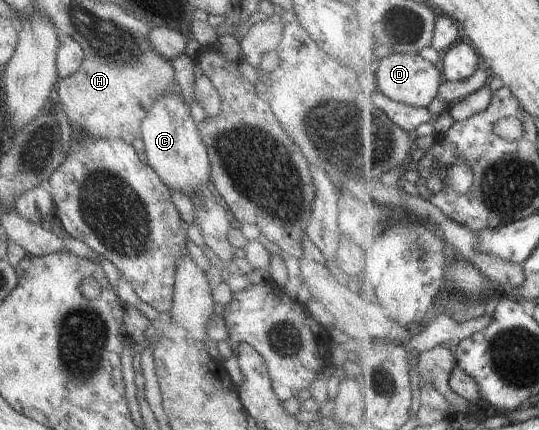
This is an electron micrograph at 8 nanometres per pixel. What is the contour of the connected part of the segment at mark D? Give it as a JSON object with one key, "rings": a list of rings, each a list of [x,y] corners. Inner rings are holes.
{"rings":[[[384,52],[370,82],[391,100],[411,106],[428,107],[439,95],[442,71],[419,54]]]}

